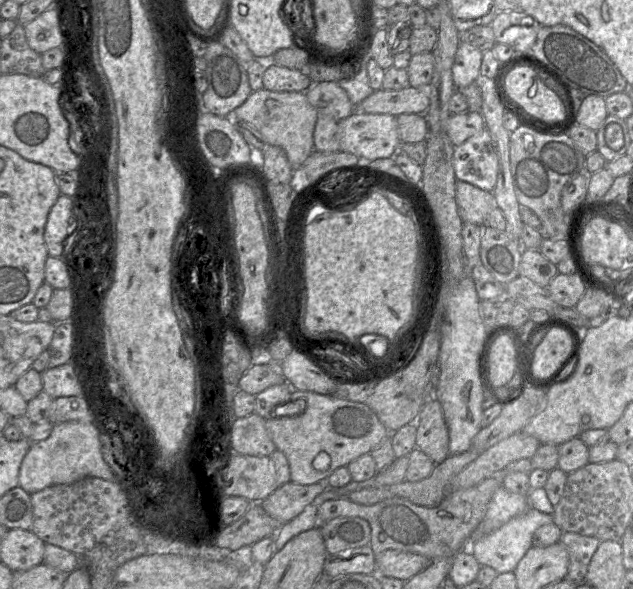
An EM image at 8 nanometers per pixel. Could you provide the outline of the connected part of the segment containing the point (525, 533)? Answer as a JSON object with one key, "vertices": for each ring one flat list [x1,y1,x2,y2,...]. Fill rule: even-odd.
{"vertices":[[531,506,521,515,518,515,499,529,470,543,470,552,480,565,489,566,497,573,514,572,520,560,532,547,535,531,548,523,553,522,552,514,540,512]]}

